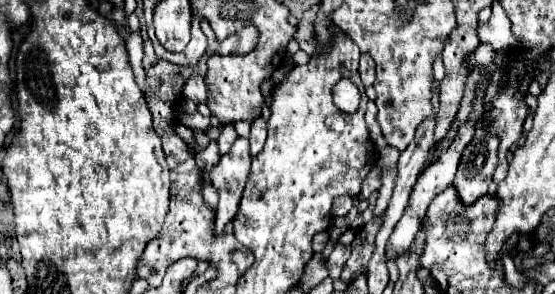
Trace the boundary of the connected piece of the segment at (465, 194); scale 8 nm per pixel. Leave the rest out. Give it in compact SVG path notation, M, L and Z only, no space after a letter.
M484 118L478 120L474 142L466 146L454 178L458 200L464 206L474 204L478 198L482 198L488 192L492 174L496 170L498 140L490 138L490 134L482 134L482 122L486 120Z

